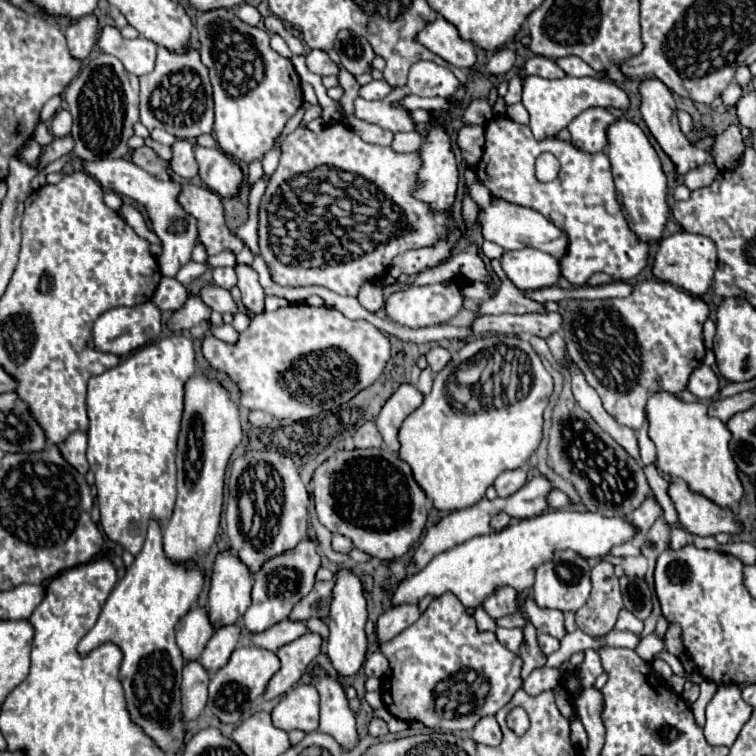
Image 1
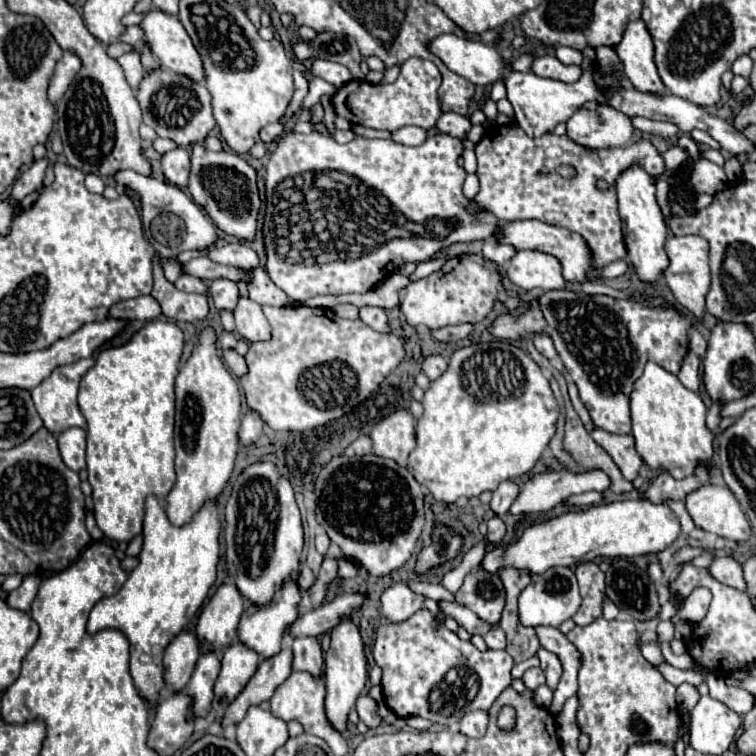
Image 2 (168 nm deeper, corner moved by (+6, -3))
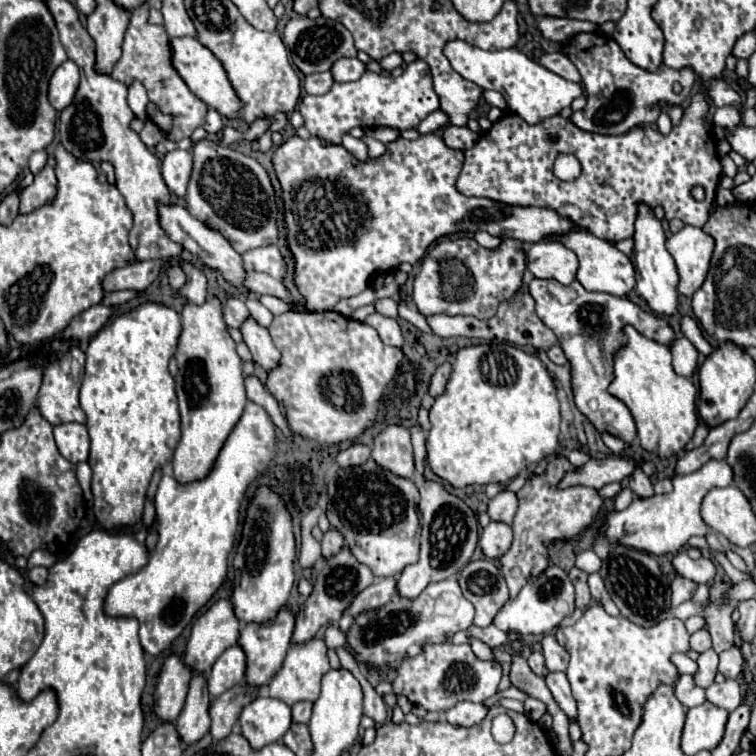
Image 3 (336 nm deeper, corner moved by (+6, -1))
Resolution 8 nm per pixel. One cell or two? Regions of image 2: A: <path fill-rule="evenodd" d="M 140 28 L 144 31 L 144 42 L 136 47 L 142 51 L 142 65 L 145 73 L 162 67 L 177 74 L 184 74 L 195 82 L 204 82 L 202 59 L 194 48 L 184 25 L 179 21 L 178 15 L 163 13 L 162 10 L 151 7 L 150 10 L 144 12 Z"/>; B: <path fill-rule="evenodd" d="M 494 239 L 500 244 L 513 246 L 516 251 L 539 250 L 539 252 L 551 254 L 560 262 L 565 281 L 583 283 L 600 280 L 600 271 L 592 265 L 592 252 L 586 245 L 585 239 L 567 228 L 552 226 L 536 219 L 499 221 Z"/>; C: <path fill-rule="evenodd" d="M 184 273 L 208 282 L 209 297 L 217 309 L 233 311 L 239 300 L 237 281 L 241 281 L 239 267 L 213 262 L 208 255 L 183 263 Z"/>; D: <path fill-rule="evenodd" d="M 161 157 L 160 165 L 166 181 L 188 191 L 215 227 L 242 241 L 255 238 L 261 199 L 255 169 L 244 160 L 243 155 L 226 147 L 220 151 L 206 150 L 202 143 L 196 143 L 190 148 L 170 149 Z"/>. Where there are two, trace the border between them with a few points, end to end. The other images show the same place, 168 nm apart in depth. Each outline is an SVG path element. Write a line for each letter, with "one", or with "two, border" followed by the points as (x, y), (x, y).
A: two, border (144, 41), (151, 54), (159, 66)
B: one
C: two, border (208, 282), (215, 277), (227, 277), (236, 283)
D: two, border (190, 148), (190, 169), (186, 189)

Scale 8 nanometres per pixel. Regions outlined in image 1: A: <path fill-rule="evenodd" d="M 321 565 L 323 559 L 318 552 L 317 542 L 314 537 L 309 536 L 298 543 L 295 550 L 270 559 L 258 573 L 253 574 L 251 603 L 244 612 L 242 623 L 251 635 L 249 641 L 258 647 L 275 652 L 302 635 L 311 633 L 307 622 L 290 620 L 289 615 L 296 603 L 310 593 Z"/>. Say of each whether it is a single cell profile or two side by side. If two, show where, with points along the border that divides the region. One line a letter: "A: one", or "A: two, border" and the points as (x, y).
A: two, border (288, 618), (272, 624), (262, 632), (250, 634)

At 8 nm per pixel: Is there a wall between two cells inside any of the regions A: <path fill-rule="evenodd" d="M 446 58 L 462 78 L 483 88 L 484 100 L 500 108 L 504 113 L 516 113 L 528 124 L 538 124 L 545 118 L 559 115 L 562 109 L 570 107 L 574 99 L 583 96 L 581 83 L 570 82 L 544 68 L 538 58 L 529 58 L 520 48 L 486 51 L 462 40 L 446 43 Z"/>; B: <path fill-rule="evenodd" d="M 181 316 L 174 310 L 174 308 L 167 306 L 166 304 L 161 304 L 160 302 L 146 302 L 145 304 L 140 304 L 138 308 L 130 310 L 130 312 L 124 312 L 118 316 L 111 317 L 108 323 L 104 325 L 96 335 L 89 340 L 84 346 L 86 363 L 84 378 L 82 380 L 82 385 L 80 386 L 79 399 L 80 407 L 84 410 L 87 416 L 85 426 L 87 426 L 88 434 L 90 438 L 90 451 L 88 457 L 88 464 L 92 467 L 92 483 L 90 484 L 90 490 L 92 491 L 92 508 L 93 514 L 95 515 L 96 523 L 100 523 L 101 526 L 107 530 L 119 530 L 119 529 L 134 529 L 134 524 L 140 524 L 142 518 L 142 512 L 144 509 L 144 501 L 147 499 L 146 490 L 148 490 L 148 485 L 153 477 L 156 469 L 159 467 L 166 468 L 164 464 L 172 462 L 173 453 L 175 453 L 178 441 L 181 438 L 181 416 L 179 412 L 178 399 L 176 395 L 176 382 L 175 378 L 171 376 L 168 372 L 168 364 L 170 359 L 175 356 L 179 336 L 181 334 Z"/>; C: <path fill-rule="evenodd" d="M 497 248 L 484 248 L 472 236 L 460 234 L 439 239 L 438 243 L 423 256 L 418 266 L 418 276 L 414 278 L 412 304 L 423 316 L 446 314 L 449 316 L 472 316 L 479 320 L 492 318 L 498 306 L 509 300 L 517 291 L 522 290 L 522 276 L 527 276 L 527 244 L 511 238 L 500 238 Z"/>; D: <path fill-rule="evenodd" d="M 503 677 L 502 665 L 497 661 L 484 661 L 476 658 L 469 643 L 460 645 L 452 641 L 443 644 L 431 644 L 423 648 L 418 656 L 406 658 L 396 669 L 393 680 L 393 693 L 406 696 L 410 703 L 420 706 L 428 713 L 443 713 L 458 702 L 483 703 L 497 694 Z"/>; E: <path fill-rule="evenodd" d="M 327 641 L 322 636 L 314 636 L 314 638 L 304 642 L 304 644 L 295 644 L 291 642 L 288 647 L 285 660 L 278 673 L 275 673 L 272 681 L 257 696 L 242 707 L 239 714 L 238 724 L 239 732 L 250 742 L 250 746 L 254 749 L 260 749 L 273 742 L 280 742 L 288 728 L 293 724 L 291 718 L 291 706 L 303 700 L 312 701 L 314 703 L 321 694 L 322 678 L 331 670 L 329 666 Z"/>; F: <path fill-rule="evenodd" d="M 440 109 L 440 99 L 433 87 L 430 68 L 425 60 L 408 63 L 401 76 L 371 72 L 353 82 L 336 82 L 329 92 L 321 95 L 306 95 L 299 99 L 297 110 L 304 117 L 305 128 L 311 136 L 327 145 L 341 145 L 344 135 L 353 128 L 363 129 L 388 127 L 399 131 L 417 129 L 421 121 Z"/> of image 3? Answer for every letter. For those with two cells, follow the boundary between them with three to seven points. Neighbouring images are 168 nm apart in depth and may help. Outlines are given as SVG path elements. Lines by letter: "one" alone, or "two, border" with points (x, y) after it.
A: two, border (483, 90), (486, 88), (495, 89), (505, 99), (510, 111)
B: one
C: one
D: one
E: two, border (263, 693), (281, 699), (290, 707)
F: one

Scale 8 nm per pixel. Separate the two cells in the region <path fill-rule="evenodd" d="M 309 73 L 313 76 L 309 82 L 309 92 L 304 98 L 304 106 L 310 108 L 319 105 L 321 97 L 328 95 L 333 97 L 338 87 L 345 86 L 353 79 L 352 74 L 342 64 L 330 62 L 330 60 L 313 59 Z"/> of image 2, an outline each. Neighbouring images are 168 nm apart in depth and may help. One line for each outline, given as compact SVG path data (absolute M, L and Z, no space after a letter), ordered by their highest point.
M313 59L311 62L309 73L313 77L323 78L326 82L334 84L336 87L342 87L353 79L352 74L342 64L330 62L330 60Z
M313 77L309 85L308 95L304 98L304 106L306 106L306 108L319 105L321 97L325 97L325 95L333 97L338 90L338 87L334 86L334 84L330 84L330 82L326 82L323 78L318 77Z

